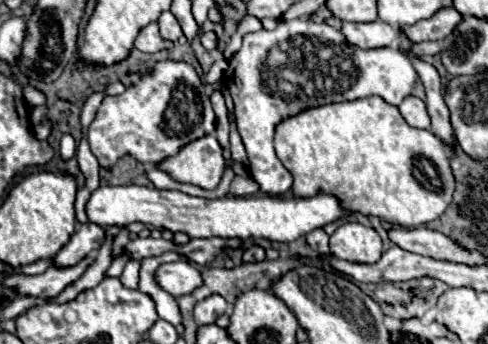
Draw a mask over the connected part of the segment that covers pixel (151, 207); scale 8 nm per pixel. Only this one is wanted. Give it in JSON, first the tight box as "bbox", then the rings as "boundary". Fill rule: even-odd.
{"bbox":[86,185,348,241],"boundary":[[[102,185],[92,193],[86,205],[86,215],[92,223],[102,227],[130,225],[134,221],[140,221],[144,225],[168,229],[174,235],[186,233],[194,239],[264,237],[270,241],[296,241],[298,237],[304,237],[318,227],[346,217],[348,209],[336,195],[326,193],[318,193],[314,197],[272,197],[260,193],[252,197],[204,199],[186,195],[182,191],[160,191],[154,187]]]}

